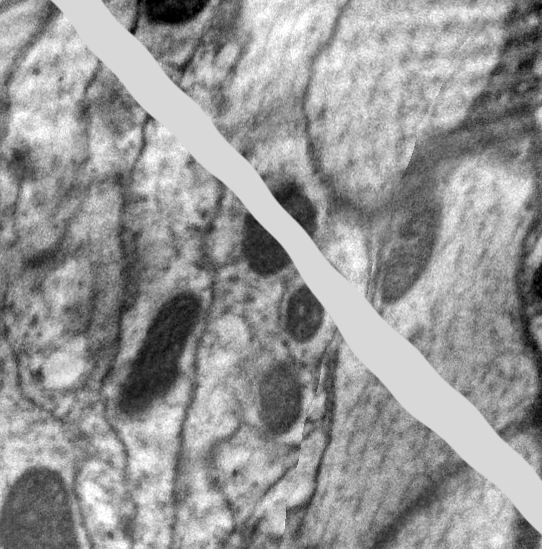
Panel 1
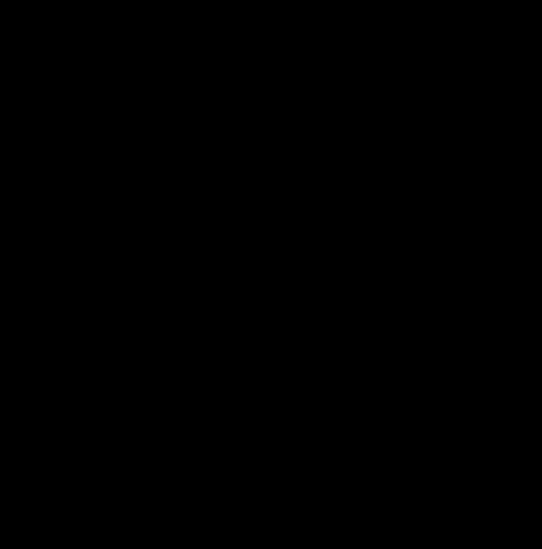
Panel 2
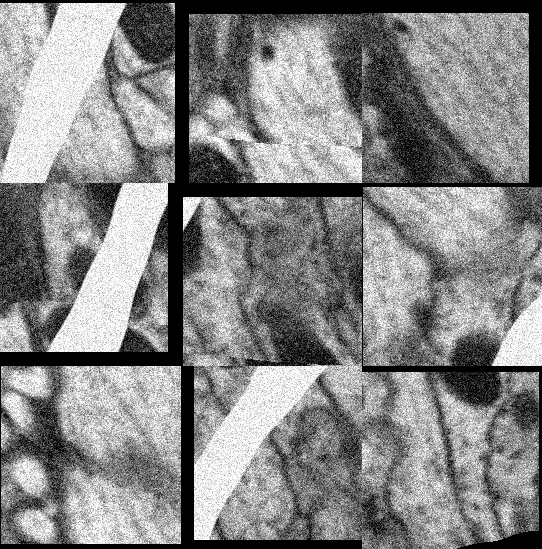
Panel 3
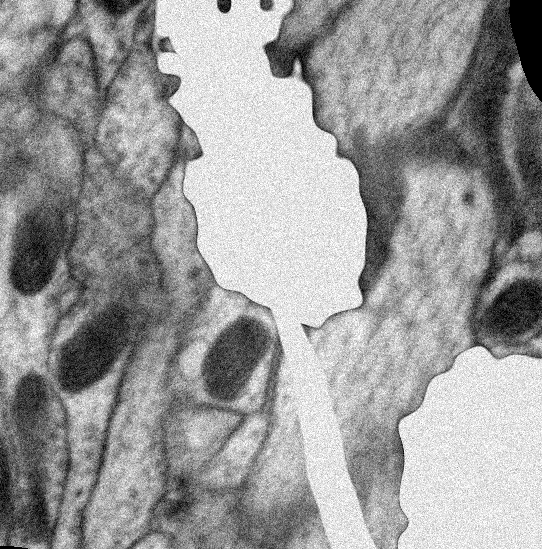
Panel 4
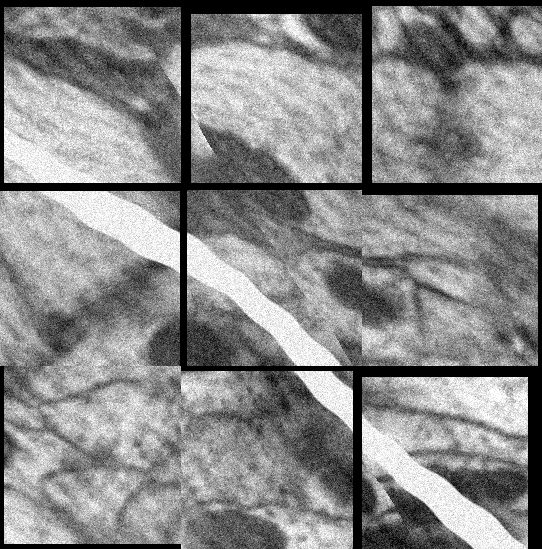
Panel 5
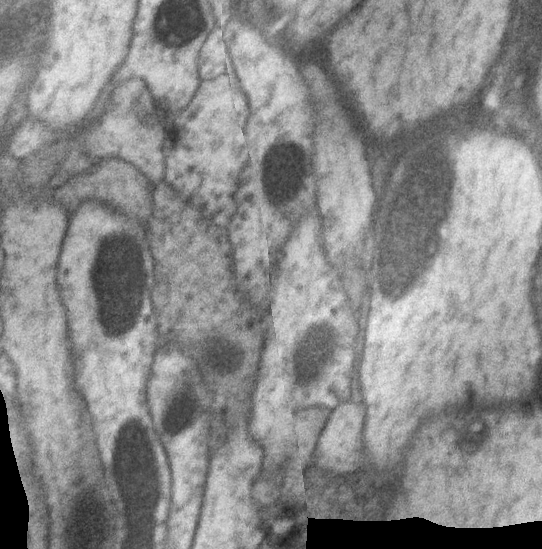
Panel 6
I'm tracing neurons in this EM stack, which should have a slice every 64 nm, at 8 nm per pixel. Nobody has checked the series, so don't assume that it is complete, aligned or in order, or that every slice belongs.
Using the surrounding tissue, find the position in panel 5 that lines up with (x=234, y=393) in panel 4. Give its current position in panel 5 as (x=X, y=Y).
(x=396, y=296)

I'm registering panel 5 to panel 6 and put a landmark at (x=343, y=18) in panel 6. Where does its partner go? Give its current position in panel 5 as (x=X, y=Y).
(x=21, y=294)

